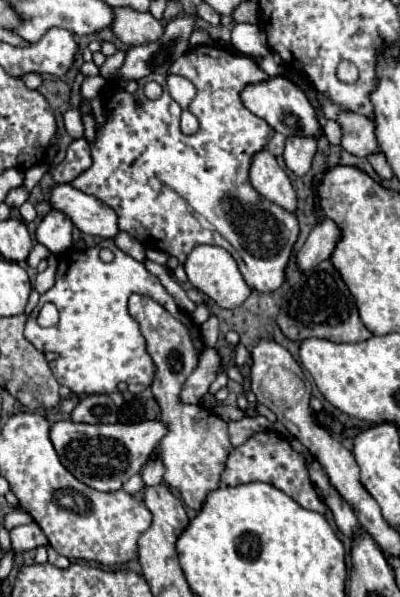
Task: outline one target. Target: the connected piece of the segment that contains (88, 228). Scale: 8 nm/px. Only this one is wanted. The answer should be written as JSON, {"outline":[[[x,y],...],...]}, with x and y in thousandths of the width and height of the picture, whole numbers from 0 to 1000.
{"outline":[[[135,308],[125,318],[125,345],[160,355],[210,392],[285,399],[295,389],[290,355],[245,332],[190,318],[180,308]]]}

